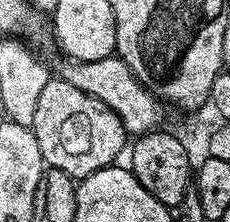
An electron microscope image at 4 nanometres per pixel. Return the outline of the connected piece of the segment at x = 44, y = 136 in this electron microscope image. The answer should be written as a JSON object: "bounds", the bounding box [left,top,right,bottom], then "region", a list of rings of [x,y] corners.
{"bounds":[30,78,129,182],"region":[[[62,78],[48,79],[45,90],[41,90],[30,130],[37,138],[44,165],[69,174],[76,182],[97,170],[112,167],[122,152],[124,155],[129,144],[129,133],[121,118],[117,118],[101,98],[93,98],[93,94],[85,94],[85,90],[77,90],[77,86]]]}

